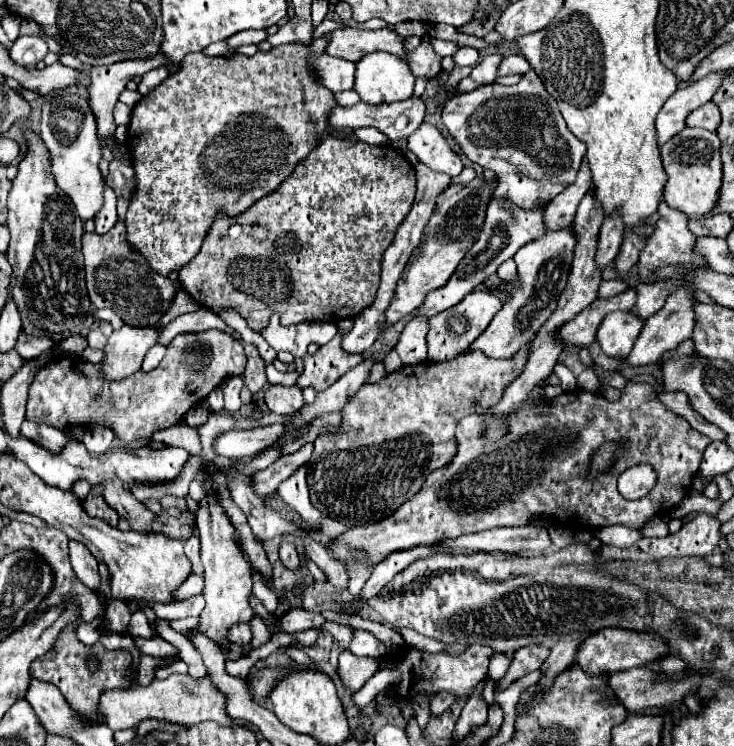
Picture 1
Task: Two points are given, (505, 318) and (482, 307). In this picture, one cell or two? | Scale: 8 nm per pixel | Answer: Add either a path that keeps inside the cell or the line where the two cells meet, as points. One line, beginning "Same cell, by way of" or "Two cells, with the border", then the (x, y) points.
Two cells, with the border (469, 351), (472, 343), (484, 333), (490, 321), (500, 311), (503, 302)

